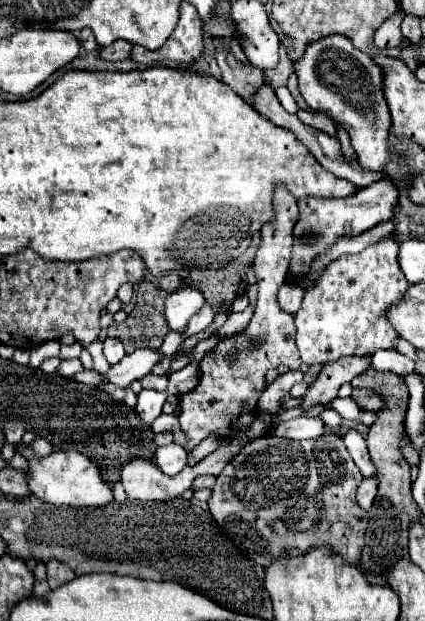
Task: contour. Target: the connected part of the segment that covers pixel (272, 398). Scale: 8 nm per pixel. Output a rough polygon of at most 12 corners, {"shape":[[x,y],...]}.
{"shape":[[300,370],[280,374],[258,400],[258,408],[276,414],[284,396],[302,380]]}

